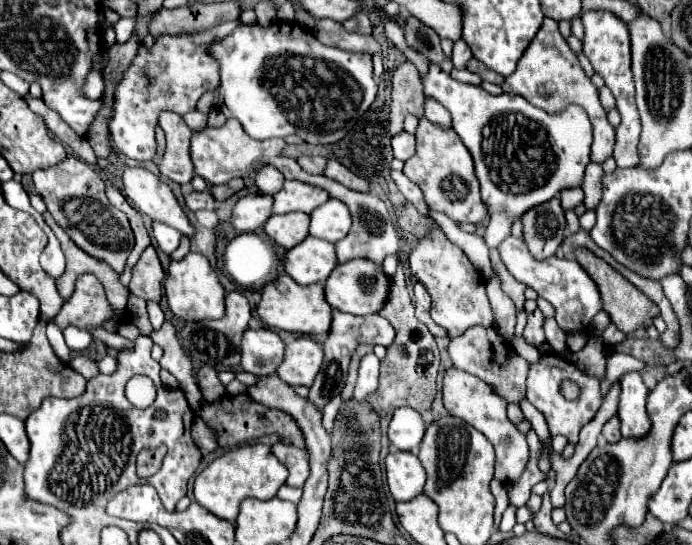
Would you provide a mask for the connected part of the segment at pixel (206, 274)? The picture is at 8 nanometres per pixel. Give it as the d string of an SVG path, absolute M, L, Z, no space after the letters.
M188 253L182 261L170 263L170 273L164 281L168 305L172 313L184 321L204 321L220 319L224 315L224 287L218 281L216 271L210 267L208 259L200 253Z

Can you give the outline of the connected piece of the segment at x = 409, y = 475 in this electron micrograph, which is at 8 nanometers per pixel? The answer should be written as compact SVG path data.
M390 451L386 457L388 487L396 501L410 501L424 491L426 471L418 457L408 451Z

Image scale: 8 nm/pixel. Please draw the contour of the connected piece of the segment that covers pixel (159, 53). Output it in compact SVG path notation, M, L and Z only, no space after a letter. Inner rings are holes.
M238 21L220 23L208 31L196 35L162 35L156 39L152 49L140 47L134 63L124 73L124 79L116 87L114 101L114 117L110 121L112 141L126 157L136 161L148 161L156 157L156 139L154 129L158 125L158 111L168 109L180 115L194 111L200 95L208 89L216 89L220 81L220 67L214 57L210 57L208 49L212 43L222 41Z

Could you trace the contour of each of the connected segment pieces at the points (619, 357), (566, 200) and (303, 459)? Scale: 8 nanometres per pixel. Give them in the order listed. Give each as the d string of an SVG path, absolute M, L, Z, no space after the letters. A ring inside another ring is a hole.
M610 353L608 363L606 363L604 381L600 381L602 399L608 395L610 387L616 383L616 379L622 375L622 371L642 371L642 369L644 369L644 361L640 361L632 355L624 355L624 353Z
M580 187L562 191L562 193L560 193L560 201L562 201L564 211L568 211L568 209L576 209L576 207L584 201L584 191L582 191Z
M290 446L289 451L274 451L274 455L286 465L286 469L290 471L288 475L288 485L304 485L308 475L310 475L310 467L308 467L308 451L295 446Z

